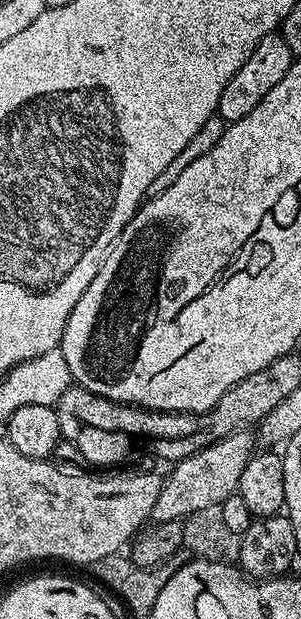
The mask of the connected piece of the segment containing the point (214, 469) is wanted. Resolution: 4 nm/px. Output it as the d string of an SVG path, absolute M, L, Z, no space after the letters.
M253 431L234 432L228 438L212 442L196 454L177 461L173 465L174 473L162 481L160 498L156 498L156 506L152 506L151 517L158 524L172 524L193 517L208 506L222 505L230 495L237 493L240 474L244 474L244 466L255 451L256 436L250 432Z

